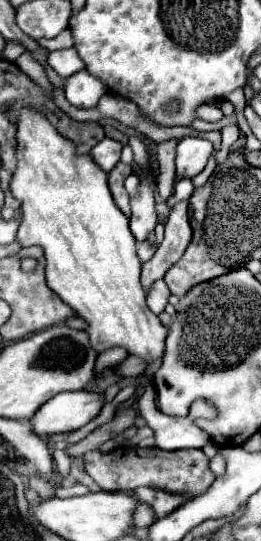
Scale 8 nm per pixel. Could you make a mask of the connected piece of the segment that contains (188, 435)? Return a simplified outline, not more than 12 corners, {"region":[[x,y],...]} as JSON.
{"region":[[153,384],[139,398],[139,414],[163,450],[203,448],[209,434],[187,418],[161,414]]}

